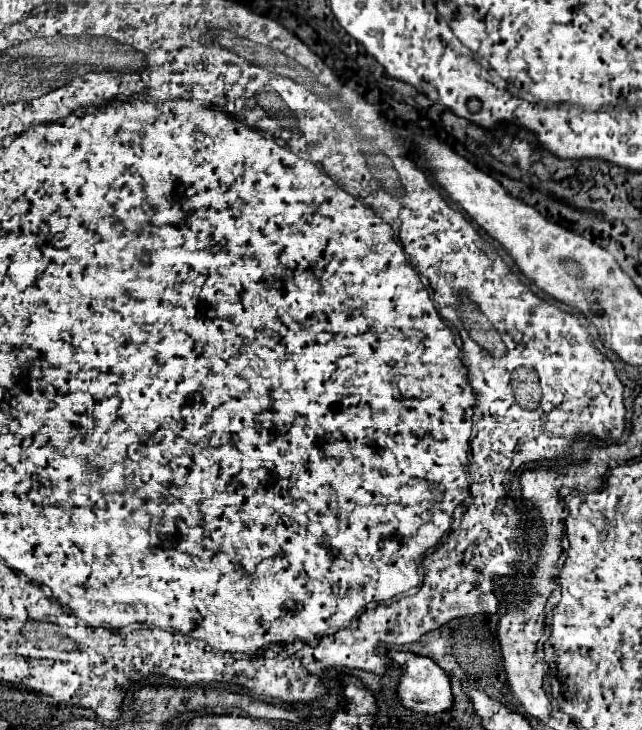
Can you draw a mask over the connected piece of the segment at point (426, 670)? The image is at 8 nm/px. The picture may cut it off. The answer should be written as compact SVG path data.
M388 652L388 658L396 662L402 670L402 676L396 684L396 696L402 702L404 708L410 708L414 712L422 714L436 714L442 710L448 710L452 706L452 692L450 692L450 680L442 668L426 656L418 656L412 652Z

